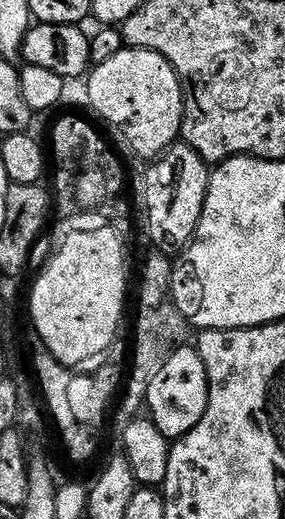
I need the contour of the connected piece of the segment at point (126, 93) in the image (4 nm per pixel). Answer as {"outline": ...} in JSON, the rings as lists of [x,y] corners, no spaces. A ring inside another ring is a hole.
{"outline":[[[124,46],[116,54],[112,54],[110,58],[101,64],[92,64],[90,71],[87,73],[88,78],[88,104],[124,139],[124,144],[136,156],[148,156],[147,158],[155,158],[161,152],[165,152],[167,148],[180,136],[180,123],[184,117],[184,92],[180,89],[180,80],[176,76],[176,72],[170,66],[170,62],[166,62],[166,58],[162,54],[158,54],[149,48],[129,48]]]}

